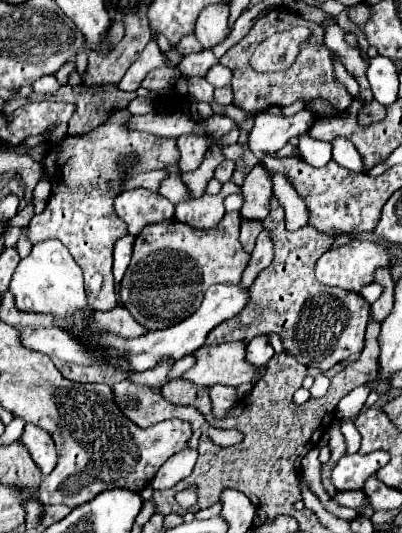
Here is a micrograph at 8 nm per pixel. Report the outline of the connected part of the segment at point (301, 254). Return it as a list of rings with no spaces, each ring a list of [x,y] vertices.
[[[275,196],[263,226],[271,230],[275,242],[275,258],[253,282],[249,304],[233,320],[217,324],[209,332],[205,344],[221,344],[231,340],[249,342],[259,334],[277,332],[281,340],[293,342],[291,354],[297,362],[321,372],[327,372],[331,366],[347,360],[349,356],[357,356],[363,348],[371,306],[359,294],[319,284],[315,278],[315,264],[319,256],[329,250],[333,236],[313,232],[309,226],[303,226],[297,232],[289,232],[283,222],[283,208]]]

